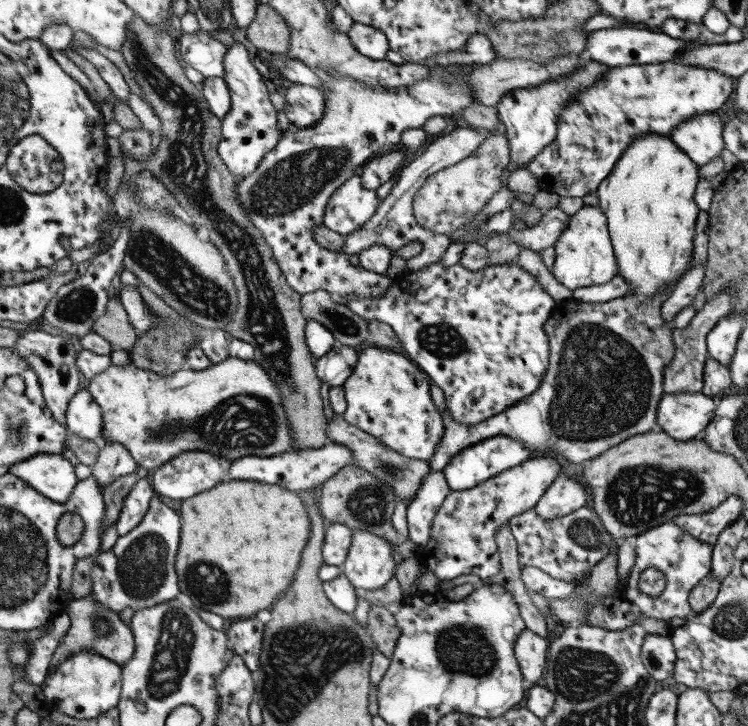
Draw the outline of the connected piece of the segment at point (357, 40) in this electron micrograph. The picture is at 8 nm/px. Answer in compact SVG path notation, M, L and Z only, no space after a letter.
M355 22L347 32L347 36L350 42L352 42L354 49L358 50L360 54L371 60L386 59L389 41L382 30Z

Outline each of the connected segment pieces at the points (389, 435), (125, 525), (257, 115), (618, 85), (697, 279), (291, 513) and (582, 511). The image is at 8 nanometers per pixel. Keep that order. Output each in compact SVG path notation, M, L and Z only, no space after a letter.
M368 347L358 353L356 366L342 386L347 402L342 415L348 424L408 458L431 460L445 428L430 392L430 380L410 358L401 351Z
M142 473L139 481L126 496L122 512L120 512L118 521L115 523L118 536L124 536L124 534L130 533L130 530L138 526L140 520L144 519L150 501L154 496L156 496L156 492L149 477L146 473Z
M235 42L224 56L225 74L222 77L231 96L231 108L221 119L221 139L218 143L218 154L228 171L238 178L244 178L261 166L262 159L278 144L282 131L277 125L278 111L270 102L270 92L251 62L246 45Z
M672 61L608 68L602 79L586 86L584 91L578 91L574 100L568 101L568 105L558 117L555 139L524 168L538 180L540 191L554 192L559 196L583 197L597 190L634 139L648 133L670 135L681 122L721 109L732 91L732 78L714 70L694 68Z
M705 264L690 268L677 282L672 294L663 302L661 314L665 323L673 326L673 318L684 308L693 306L693 298L702 284L705 273Z
M232 479L227 482L217 484L212 490L206 490L198 496L187 498L181 501L181 534L180 538L180 550L178 550L178 556L176 556L176 574L178 574L178 584L180 584L180 590L182 592L188 592L194 600L194 608L200 608L202 610L208 610L208 612L214 612L218 616L222 616L224 619L234 618L236 616L255 616L259 610L264 608L270 608L273 603L278 600L278 596L290 586L290 582L294 580L294 574L298 570L298 564L300 564L300 558L302 558L302 550L304 550L304 544L308 542L308 534L310 534L310 522L308 514L306 514L306 507L302 503L300 496L296 492L286 490L279 484L264 483L256 480L248 479Z
M586 505L554 520L544 520L531 509L510 518L509 528L517 543L521 567L535 566L566 584L574 584L576 580L586 576L588 570L592 570L595 564L608 556L613 546L612 537L604 529L600 518Z

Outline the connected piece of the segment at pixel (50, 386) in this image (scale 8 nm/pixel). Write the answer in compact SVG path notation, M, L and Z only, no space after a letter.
M35 330L23 334L14 349L22 358L27 360L31 369L38 375L39 383L45 398L46 406L54 418L67 426L65 414L70 399L79 391L80 371L77 367L77 352L71 339L67 336L54 335L48 331Z

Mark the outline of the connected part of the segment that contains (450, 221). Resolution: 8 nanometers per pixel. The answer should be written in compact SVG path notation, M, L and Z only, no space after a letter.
M502 127L489 132L481 145L465 160L432 174L415 192L413 213L417 223L438 236L467 226L502 188L502 171L510 164L510 147Z

